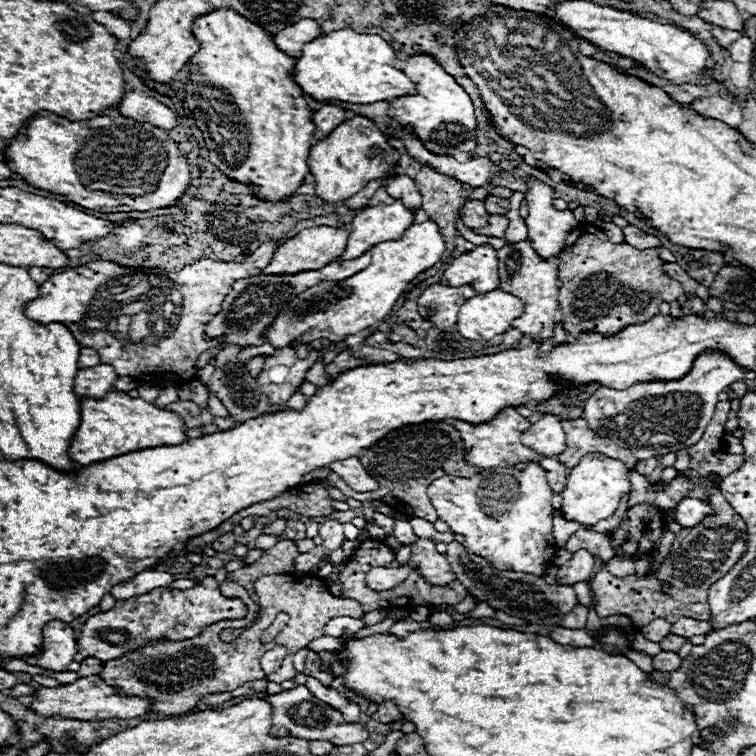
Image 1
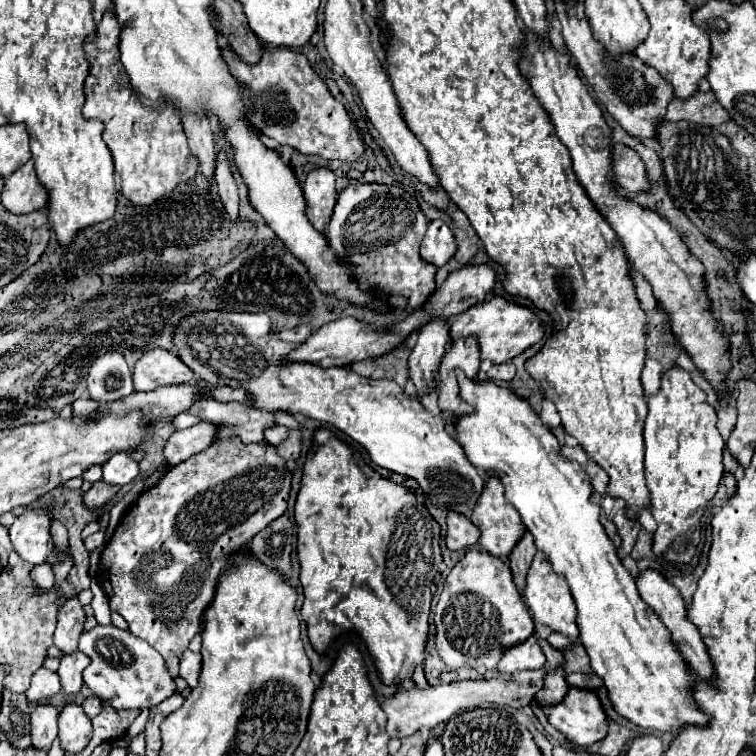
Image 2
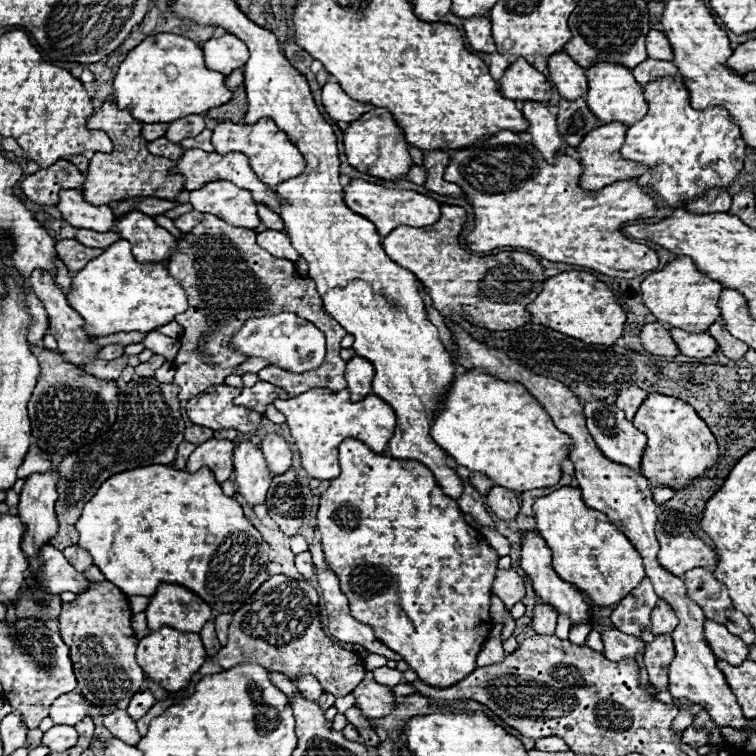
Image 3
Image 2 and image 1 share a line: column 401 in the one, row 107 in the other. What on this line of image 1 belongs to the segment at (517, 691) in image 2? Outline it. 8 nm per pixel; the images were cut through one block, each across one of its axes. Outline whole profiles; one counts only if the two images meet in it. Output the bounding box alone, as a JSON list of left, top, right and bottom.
[690,96,742,126]

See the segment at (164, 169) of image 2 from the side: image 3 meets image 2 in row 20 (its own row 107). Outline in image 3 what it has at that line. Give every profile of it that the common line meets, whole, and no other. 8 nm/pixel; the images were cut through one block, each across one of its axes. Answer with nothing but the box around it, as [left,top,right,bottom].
[82,96,184,204]

